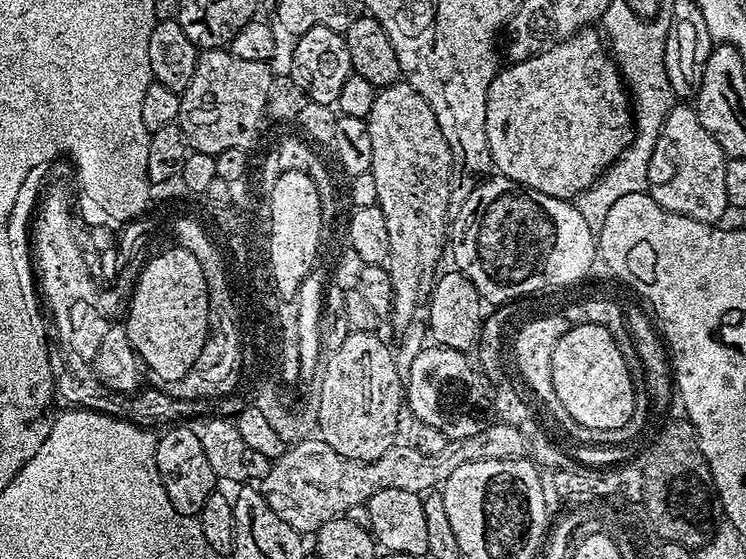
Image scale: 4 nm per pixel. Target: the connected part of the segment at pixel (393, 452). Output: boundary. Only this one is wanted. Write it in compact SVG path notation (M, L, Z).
M485 423L478 434L470 434L470 438L451 441L442 454L422 454L411 442L397 442L376 461L366 462L344 458L321 438L303 439L275 457L272 469L259 481L258 487L270 510L274 510L282 522L302 534L315 534L324 523L343 517L351 507L367 504L370 497L383 488L428 494L443 486L450 474L463 464L525 459L529 451L525 429L495 423Z

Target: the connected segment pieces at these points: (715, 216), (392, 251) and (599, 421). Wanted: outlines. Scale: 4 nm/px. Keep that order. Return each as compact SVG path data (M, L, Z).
M688 102L673 103L652 151L646 191L658 206L674 214L716 224L730 212L726 196L728 162L729 157L724 155L722 146L718 146L714 134L702 126L695 107Z
M407 82L379 89L367 122L374 149L371 172L374 186L378 186L376 203L386 218L386 267L394 286L390 320L403 330L417 319L416 311L427 305L438 279L436 267L446 256L446 237L450 232L448 208L454 187L452 151L446 138L442 138L430 102Z
M573 324L558 346L554 346L552 377L558 398L582 426L598 430L614 430L614 426L628 423L638 410L638 388L632 385L625 349L616 345L610 330L597 324Z

